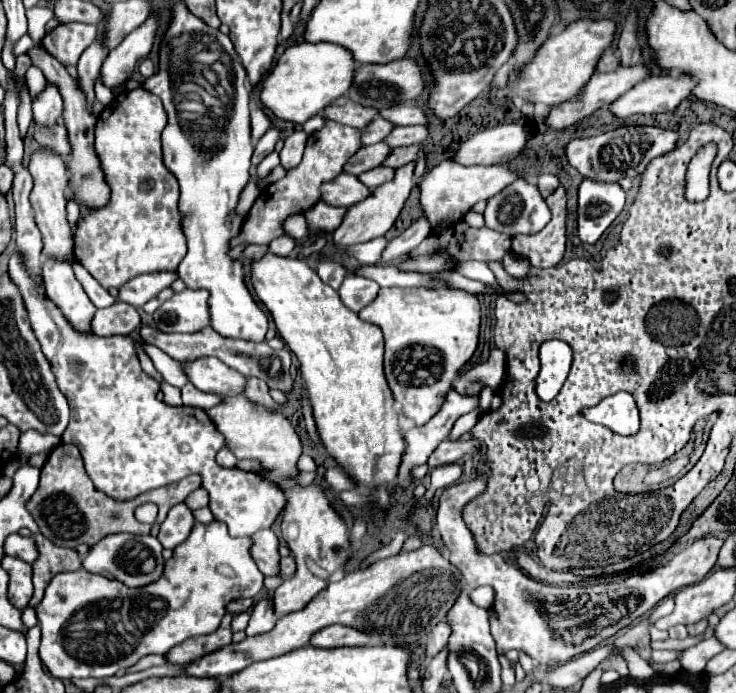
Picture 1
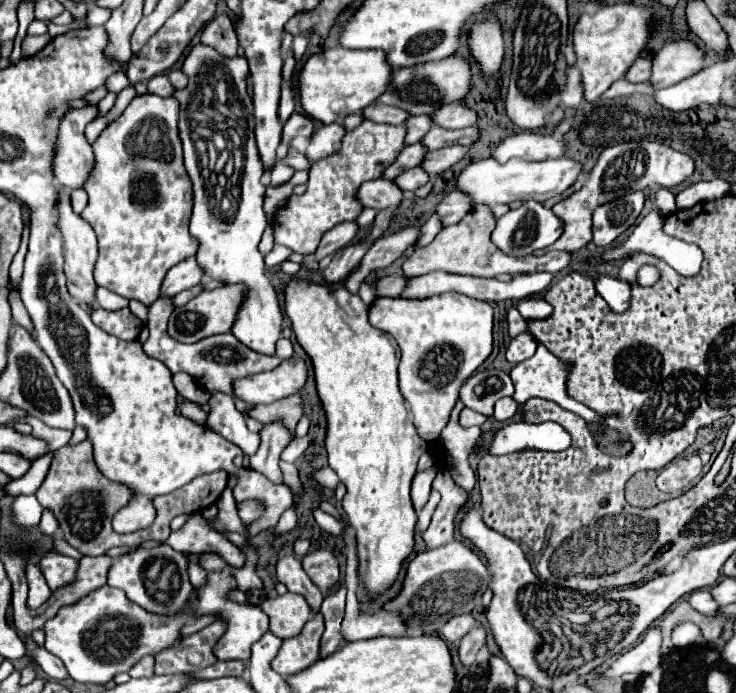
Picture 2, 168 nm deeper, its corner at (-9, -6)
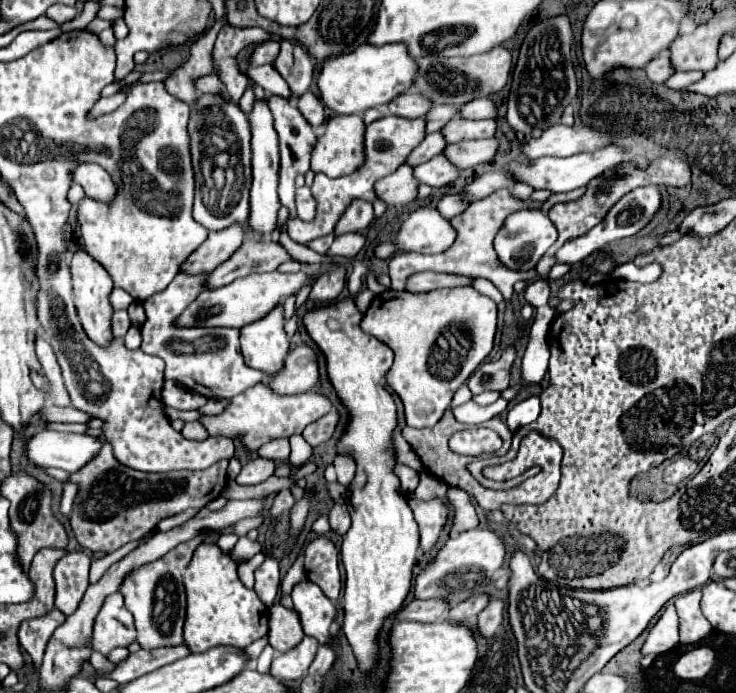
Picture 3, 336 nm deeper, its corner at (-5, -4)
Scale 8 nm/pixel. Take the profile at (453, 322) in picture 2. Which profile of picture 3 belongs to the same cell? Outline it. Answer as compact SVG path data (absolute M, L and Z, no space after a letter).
M453 287L453 289L435 289L431 293L409 293L409 291L385 291L377 295L361 327L365 333L379 337L385 345L395 351L393 367L389 369L385 381L401 397L405 405L405 419L409 427L433 427L443 413L447 411L453 393L469 379L475 367L491 353L493 337L497 327L497 305L489 297L479 295L473 287Z

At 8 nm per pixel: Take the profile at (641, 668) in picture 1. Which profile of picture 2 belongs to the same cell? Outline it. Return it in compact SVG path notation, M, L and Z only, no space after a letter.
M649 627L641 641L623 653L607 671L607 677L621 677L625 673L637 673L637 675L651 675L655 671L661 671L661 641L663 633L661 627Z

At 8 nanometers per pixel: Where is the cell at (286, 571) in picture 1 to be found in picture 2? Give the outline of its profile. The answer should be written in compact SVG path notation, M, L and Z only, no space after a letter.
M327 549L311 551L303 557L303 569L307 575L311 575L311 581L323 591L329 593L335 585L339 585L339 561L335 553Z

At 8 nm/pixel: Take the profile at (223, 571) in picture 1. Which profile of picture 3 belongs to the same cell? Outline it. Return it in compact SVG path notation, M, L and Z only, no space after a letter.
M121 593L105 597L105 603L91 629L91 651L107 657L115 647L129 647L135 637L135 623L131 613L123 605Z

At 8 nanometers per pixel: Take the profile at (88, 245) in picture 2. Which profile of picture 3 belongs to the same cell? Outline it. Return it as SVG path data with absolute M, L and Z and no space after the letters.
M77 243L75 253L73 253L73 261L71 261L71 277L73 277L73 295L75 295L75 307L77 313L81 317L81 325L87 331L87 335L99 343L99 345L109 345L113 335L111 335L111 305L109 305L109 293L113 289L111 285L111 277L107 277L105 269L101 267L99 261L95 261L87 251L83 243Z

